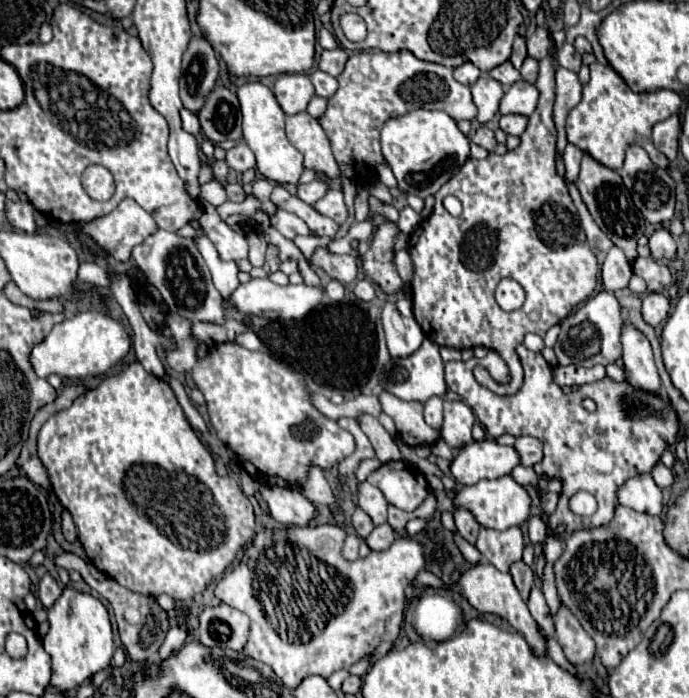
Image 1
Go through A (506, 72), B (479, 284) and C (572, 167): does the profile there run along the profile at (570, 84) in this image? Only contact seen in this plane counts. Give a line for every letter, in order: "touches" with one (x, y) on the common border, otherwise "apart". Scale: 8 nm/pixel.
A: apart
B: touches (554, 123)
C: touches (563, 159)

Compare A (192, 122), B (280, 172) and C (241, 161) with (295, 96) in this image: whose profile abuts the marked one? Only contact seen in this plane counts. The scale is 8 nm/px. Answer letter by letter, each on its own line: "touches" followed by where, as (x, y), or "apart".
A: apart
B: touches (276, 100)
C: apart

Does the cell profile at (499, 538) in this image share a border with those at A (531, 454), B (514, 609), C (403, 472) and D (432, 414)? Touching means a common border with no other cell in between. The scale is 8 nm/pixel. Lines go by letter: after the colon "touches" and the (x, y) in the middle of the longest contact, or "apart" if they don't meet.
A: apart
B: touches (495, 567)
C: apart
D: apart

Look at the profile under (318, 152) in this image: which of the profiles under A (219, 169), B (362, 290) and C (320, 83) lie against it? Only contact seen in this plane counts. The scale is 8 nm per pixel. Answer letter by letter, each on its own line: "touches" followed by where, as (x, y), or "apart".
A: apart
B: apart
C: apart

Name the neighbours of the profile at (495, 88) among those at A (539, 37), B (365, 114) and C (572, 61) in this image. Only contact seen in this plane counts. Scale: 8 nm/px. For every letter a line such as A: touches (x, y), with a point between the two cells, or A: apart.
A: apart
B: touches (473, 102)
C: apart

